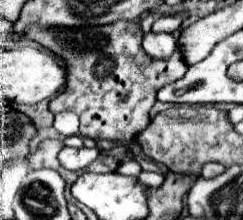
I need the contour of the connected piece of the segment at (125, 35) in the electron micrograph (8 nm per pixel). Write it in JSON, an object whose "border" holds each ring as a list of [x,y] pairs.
{"border":[[[113,22],[77,30],[41,30],[33,26],[33,30],[25,32],[25,38],[35,40],[65,60],[69,68],[67,88],[49,102],[49,108],[55,114],[63,110],[79,114],[81,134],[93,140],[133,140],[149,124],[149,108],[157,92],[187,72],[179,50],[165,62],[147,56],[141,48],[143,30],[137,22]]]}

